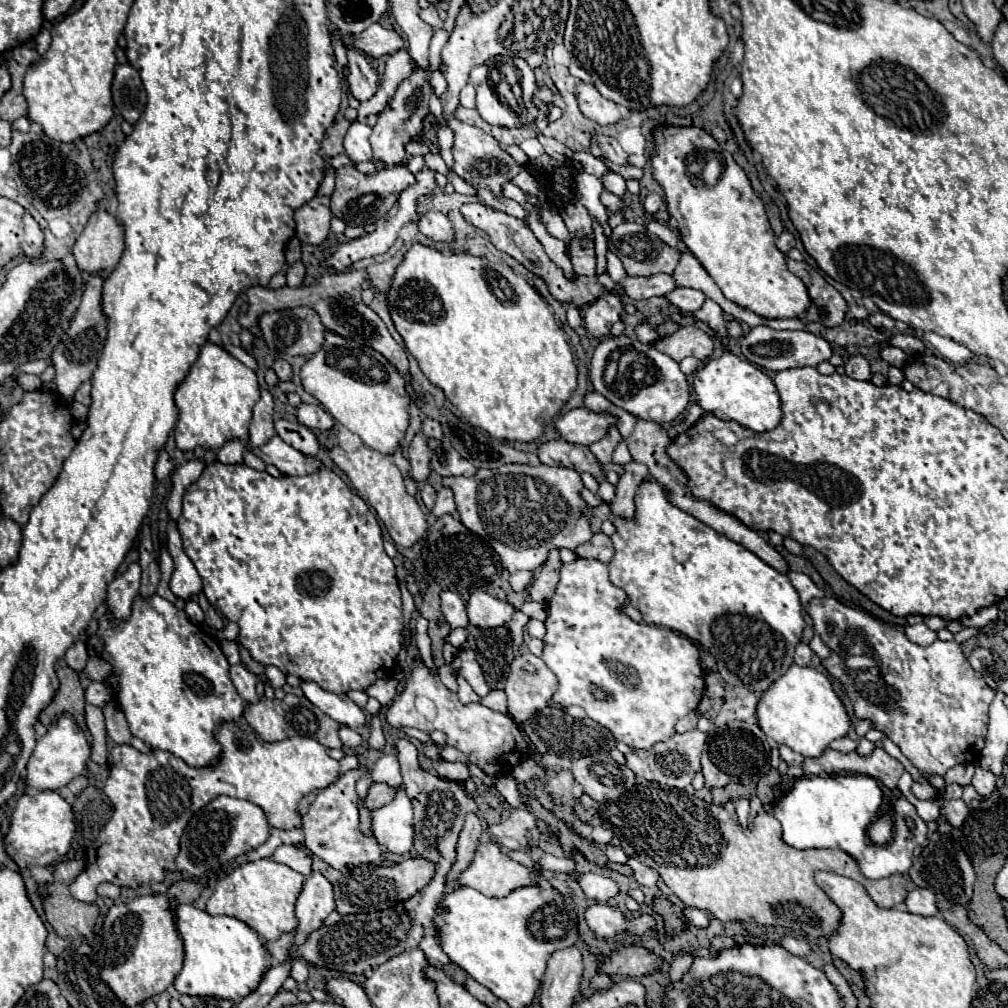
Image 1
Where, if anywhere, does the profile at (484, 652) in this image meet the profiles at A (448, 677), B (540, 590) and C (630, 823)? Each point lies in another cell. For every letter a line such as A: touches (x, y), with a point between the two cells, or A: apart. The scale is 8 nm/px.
A: apart
B: apart
C: apart

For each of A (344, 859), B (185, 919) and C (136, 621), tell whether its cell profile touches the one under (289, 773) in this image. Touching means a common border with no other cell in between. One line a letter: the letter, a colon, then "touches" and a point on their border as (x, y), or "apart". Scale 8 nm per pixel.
A: touches (332, 784)
B: apart
C: touches (215, 742)

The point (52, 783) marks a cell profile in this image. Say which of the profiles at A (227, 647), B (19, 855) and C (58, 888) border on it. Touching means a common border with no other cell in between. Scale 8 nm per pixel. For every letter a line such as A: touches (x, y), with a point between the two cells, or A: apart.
A: apart
B: touches (44, 790)
C: apart

